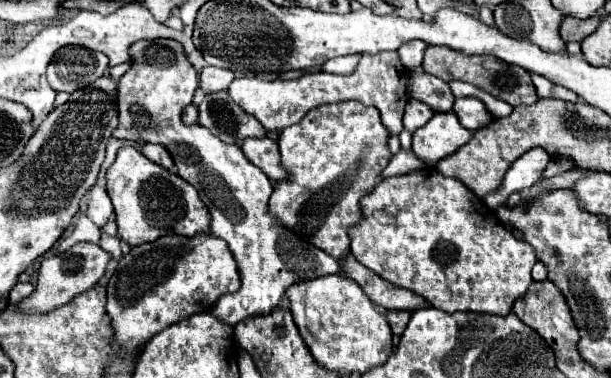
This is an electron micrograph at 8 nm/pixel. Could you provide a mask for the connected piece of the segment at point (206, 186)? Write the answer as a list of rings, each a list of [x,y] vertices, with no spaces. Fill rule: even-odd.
[[[138,41],[130,47],[132,67],[118,79],[120,125],[114,131],[118,139],[160,143],[166,147],[178,175],[196,187],[210,215],[210,229],[224,239],[238,263],[242,285],[236,293],[222,295],[212,307],[212,315],[230,327],[252,315],[270,313],[282,301],[286,287],[322,275],[338,273],[338,259],[288,231],[270,211],[268,199],[274,191],[272,181],[252,165],[238,145],[226,145],[206,127],[184,125],[182,109],[192,103],[198,87],[198,73],[184,55],[178,41]]]

